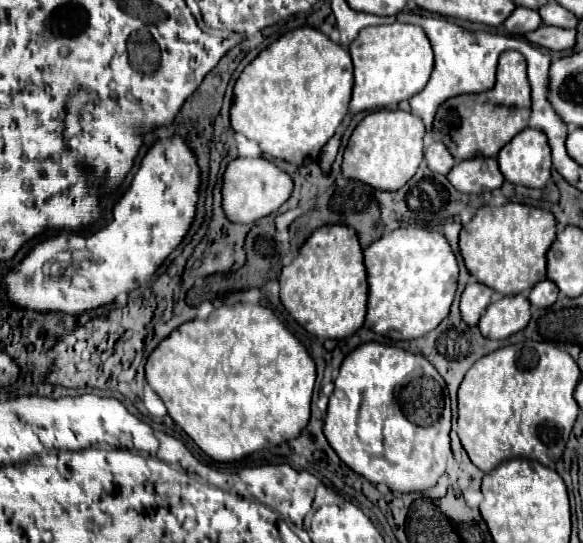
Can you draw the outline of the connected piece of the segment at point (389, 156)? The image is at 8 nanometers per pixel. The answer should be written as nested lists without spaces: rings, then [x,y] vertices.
[[[401,110],[371,112],[357,124],[349,138],[341,164],[343,176],[351,180],[361,180],[379,190],[399,190],[415,176],[423,160],[423,136],[425,126],[415,114]]]

